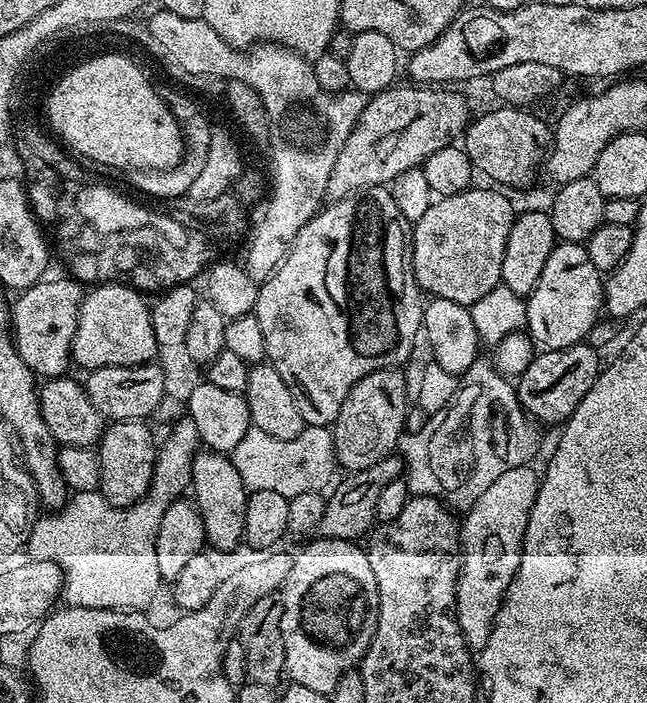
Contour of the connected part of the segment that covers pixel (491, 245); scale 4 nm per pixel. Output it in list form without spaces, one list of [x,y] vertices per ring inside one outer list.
[[[473,186],[462,194],[433,199],[426,214],[415,221],[413,228],[416,229],[411,229],[410,232],[410,263],[412,272],[416,275],[416,283],[429,297],[446,298],[450,302],[471,306],[486,298],[486,294],[490,294],[490,290],[501,283],[502,258],[506,254],[514,211],[512,212],[511,202],[502,193],[495,192],[500,190],[492,188]]]

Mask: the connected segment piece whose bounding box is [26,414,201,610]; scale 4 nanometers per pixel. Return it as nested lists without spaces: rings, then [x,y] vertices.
[[[187,414],[181,415],[171,425],[168,437],[162,440],[154,466],[148,494],[129,508],[115,508],[105,502],[99,491],[78,492],[69,499],[63,508],[44,514],[40,521],[33,523],[26,544],[32,547],[31,555],[38,560],[52,560],[64,574],[62,596],[69,605],[77,608],[119,608],[121,610],[148,610],[152,599],[160,592],[162,581],[158,570],[156,535],[162,522],[162,514],[182,494],[189,491],[192,483],[192,463],[201,447],[198,430]]]

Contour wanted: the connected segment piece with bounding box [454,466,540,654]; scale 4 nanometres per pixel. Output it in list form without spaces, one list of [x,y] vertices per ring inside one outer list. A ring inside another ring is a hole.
[[[525,466],[506,470],[506,474],[498,474],[486,490],[474,502],[472,508],[467,509],[462,520],[462,559],[460,561],[460,581],[456,583],[456,607],[454,615],[460,623],[460,629],[464,640],[473,653],[479,654],[490,642],[492,627],[496,621],[496,615],[500,609],[500,603],[508,592],[510,582],[520,565],[520,559],[524,553],[524,535],[526,526],[530,522],[530,510],[536,501],[536,495],[540,489],[540,476],[535,472],[535,467]]]

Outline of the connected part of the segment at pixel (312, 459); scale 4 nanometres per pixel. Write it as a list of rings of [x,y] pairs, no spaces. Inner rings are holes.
[[[306,426],[293,440],[270,438],[270,434],[253,427],[230,453],[230,459],[238,474],[242,474],[245,488],[253,492],[275,490],[287,497],[323,493],[333,483],[332,471],[338,468],[332,433],[324,426]]]

